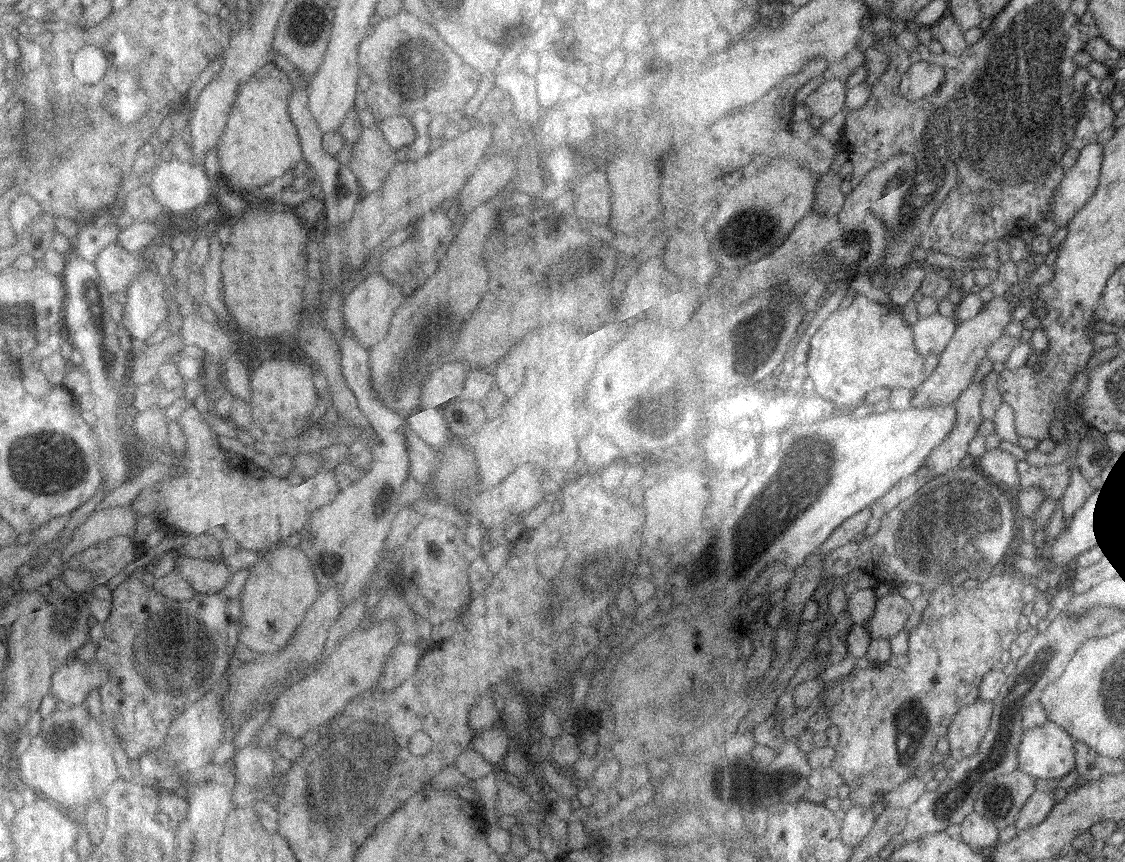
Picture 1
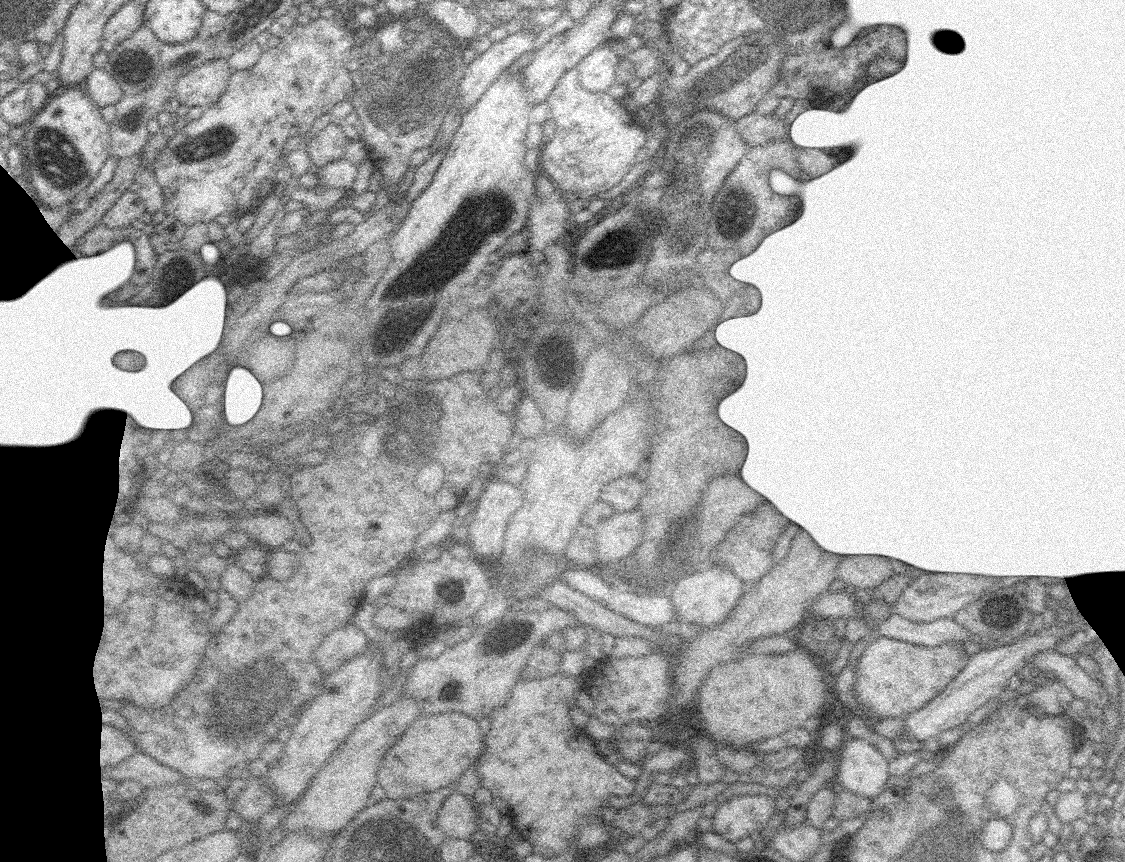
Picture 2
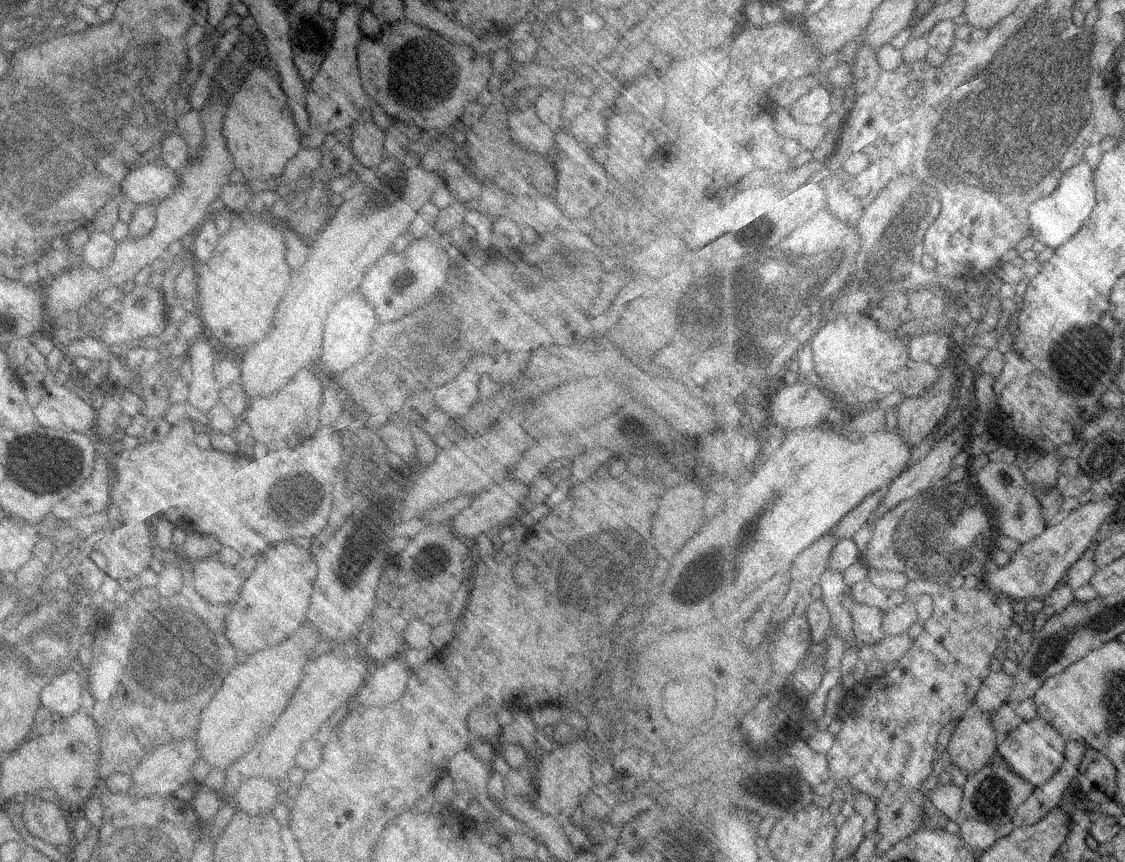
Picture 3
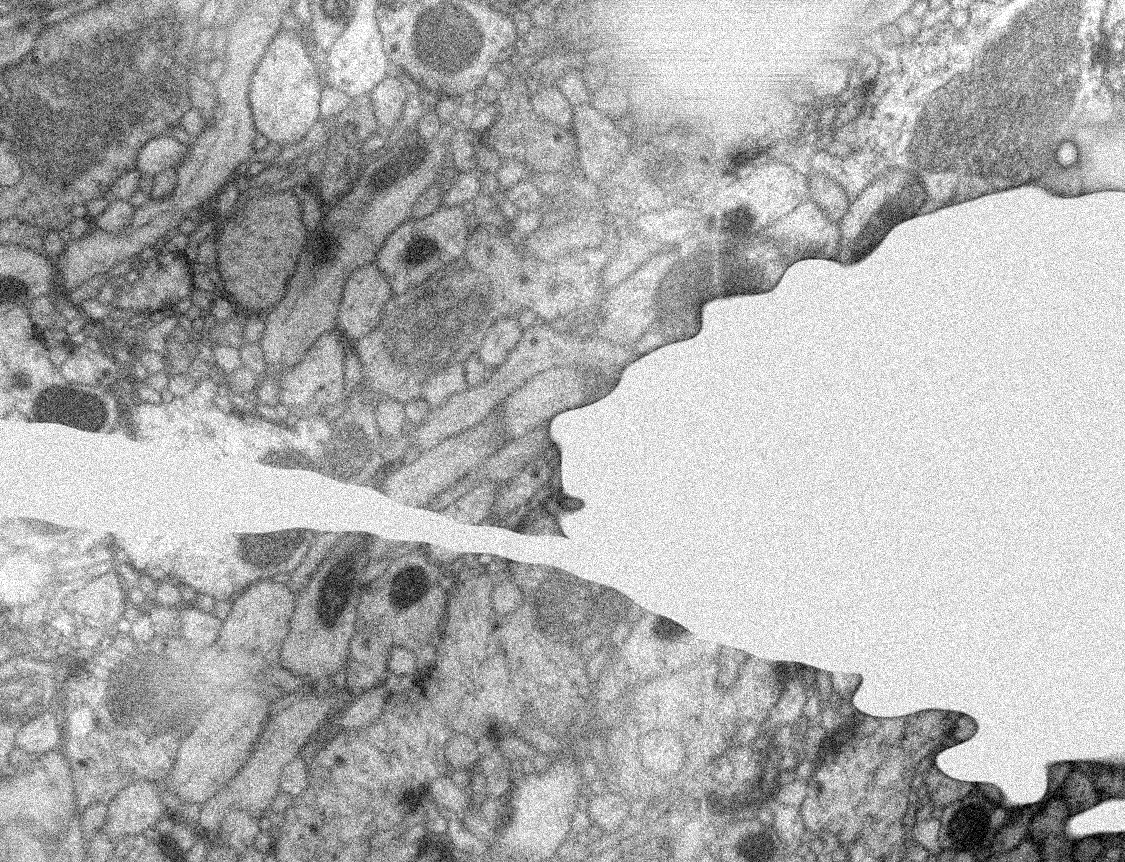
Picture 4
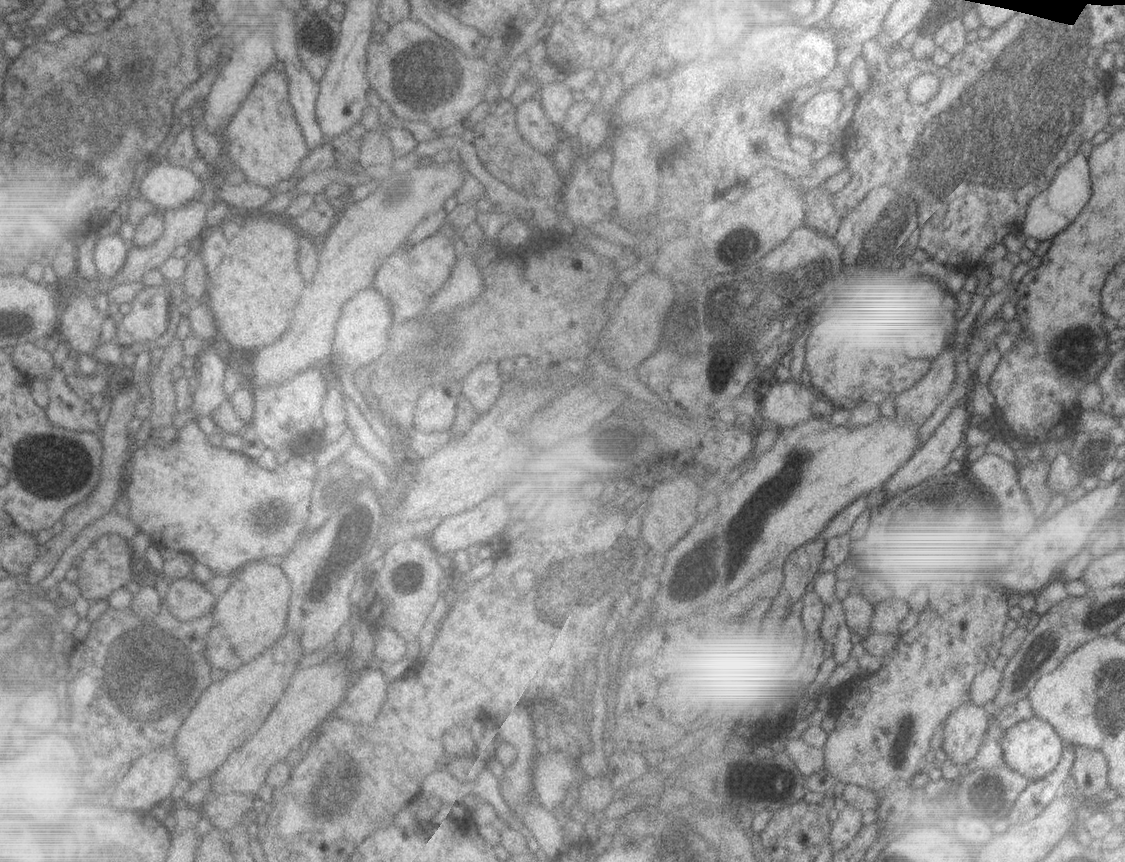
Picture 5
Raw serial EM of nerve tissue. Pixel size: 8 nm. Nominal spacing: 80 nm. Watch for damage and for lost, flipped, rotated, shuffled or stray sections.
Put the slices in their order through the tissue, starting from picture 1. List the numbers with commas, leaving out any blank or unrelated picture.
1, 2, 5, 3, 4

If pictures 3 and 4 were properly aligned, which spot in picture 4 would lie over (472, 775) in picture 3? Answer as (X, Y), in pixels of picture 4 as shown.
(453, 799)

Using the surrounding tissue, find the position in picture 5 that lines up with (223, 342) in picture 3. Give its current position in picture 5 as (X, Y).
(230, 344)

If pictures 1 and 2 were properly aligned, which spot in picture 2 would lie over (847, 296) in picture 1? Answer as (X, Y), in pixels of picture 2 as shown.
(652, 147)

